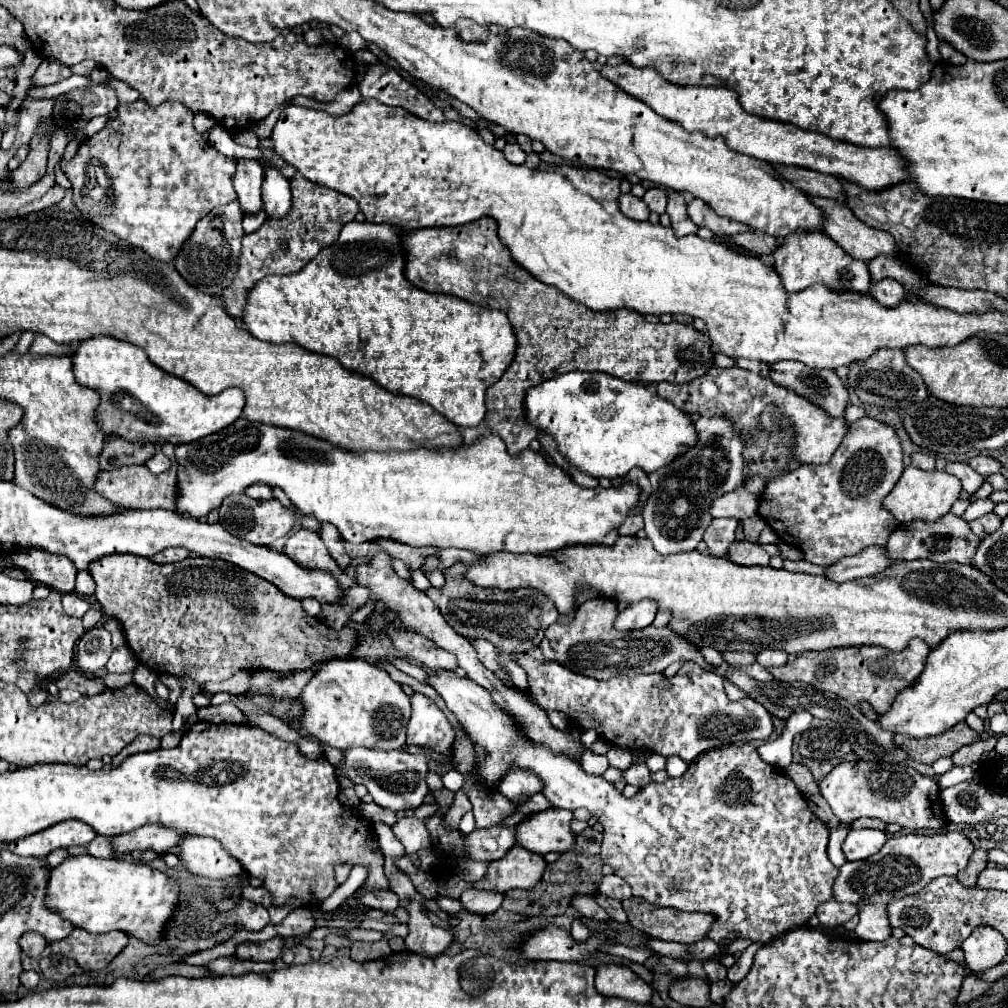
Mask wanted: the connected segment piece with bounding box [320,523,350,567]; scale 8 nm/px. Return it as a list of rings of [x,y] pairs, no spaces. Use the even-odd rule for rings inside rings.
[[[322,523],[322,535],[320,537],[324,539],[324,543],[326,543],[330,555],[336,559],[336,563],[342,565],[342,567],[348,567],[350,565],[350,557],[344,551],[344,539],[342,539],[340,531],[334,529],[332,523]]]

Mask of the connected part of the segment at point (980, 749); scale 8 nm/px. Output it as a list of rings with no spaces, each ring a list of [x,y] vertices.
[[[992,737],[986,739],[986,741],[984,741],[984,739],[978,739],[978,741],[970,743],[970,745],[960,747],[960,749],[952,755],[952,761],[954,761],[954,765],[972,765],[972,763],[980,761],[982,755],[990,753],[990,751],[994,749],[994,745],[996,745],[996,741],[992,741]]]

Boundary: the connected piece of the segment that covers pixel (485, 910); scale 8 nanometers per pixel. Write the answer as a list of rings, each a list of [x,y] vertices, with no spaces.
[[[466,889],[460,895],[460,901],[466,911],[478,915],[492,915],[502,905],[502,893],[498,891],[484,891],[484,889]]]

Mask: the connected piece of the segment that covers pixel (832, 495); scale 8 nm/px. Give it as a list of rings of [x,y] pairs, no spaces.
[[[862,417],[860,421],[848,425],[842,445],[826,465],[800,465],[788,473],[772,477],[764,495],[760,497],[758,511],[782,541],[804,553],[806,561],[816,565],[834,565],[844,555],[856,555],[870,545],[886,545],[890,529],[898,523],[882,507],[882,499],[894,489],[902,471],[902,445],[896,429],[872,417]]]

